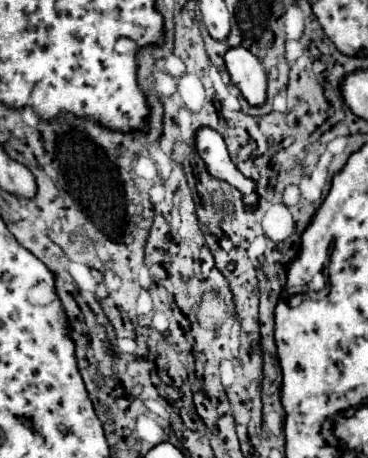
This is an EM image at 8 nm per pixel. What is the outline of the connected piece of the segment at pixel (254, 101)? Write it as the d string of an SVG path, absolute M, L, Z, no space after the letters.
M230 47L224 61L232 83L242 91L246 101L250 105L262 105L266 99L266 73L258 57L244 47Z

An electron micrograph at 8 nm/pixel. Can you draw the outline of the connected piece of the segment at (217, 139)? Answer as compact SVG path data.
M200 127L196 131L196 151L206 165L206 171L214 179L220 179L220 181L226 181L226 183L238 187L244 193L244 205L250 209L256 207L256 201L258 201L256 185L252 179L246 179L238 171L238 167L230 159L226 141L222 139L222 135L218 131L214 131L212 127Z

